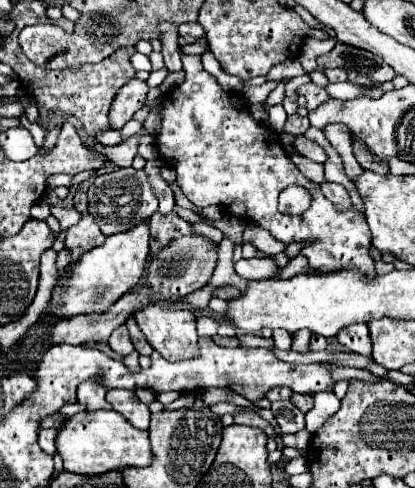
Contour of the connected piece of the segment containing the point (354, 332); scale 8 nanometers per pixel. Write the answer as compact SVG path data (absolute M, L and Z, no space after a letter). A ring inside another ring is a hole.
M366 324L348 326L346 330L342 330L342 334L338 334L338 342L350 352L356 352L362 356L372 354L372 342L370 342L370 332Z

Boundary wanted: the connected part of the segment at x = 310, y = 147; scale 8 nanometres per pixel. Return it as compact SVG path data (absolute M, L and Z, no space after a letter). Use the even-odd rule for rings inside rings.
M296 136L294 138L294 148L298 150L298 154L302 154L302 156L314 160L314 162L320 162L320 164L324 164L326 158L328 158L326 152L316 142L308 140L306 136Z

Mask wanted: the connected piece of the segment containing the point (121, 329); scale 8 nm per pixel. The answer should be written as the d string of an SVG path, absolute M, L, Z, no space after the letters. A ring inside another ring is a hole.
M118 326L118 328L114 330L114 334L110 336L108 344L110 344L110 348L112 348L116 354L120 354L120 356L128 356L128 354L134 352L134 346L132 346L132 342L130 342L130 334L128 334L128 328L126 328L126 326Z

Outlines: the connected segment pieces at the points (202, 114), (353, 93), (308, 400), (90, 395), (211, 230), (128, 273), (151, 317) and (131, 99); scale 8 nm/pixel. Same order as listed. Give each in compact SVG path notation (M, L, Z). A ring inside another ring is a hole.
M182 54L182 62L184 62L186 80L180 86L176 86L172 92L168 92L160 102L162 124L160 124L160 134L156 138L156 142L158 142L156 148L158 148L158 156L170 168L176 170L176 182L178 182L180 190L184 192L184 196L198 208L206 208L210 204L216 204L216 206L222 206L226 212L242 218L244 222L256 222L258 226L268 230L274 238L282 240L284 244L314 238L316 242L304 246L302 254L308 258L310 266L318 274L344 270L344 268L360 268L366 274L366 278L376 276L374 260L368 254L370 236L366 232L366 220L362 218L362 214L356 208L346 210L346 212L338 212L334 208L334 204L322 194L320 186L312 184L308 178L302 176L302 172L286 156L286 152L282 150L282 146L274 138L274 134L268 132L264 126L260 126L250 116L248 102L244 102L242 96L238 98L236 94L226 92L216 82L216 78L204 70L200 56ZM290 184L306 188L312 196L312 206L300 216L284 216L278 212L278 194L284 188L288 188Z
M350 82L329 83L325 90L332 98L340 99L342 101L362 98L362 96L368 96L368 98L380 98L380 96L384 94L384 90L380 90L380 88L360 88L360 86L350 84Z
M292 394L290 402L292 402L296 408L300 408L304 414L306 414L306 412L310 412L310 410L312 410L312 406L314 406L314 400L312 400L312 396L310 396L310 394Z
M88 380L78 386L78 402L86 406L86 410L112 410L112 406L106 402L108 388L98 384L98 380Z
M196 222L196 224L192 224L192 228L194 228L194 232L202 234L202 236L206 236L206 238L212 238L214 242L220 242L220 240L224 238L224 236L218 236L218 232L216 232L214 226L204 224L204 222Z
M148 222L138 224L130 232L108 236L102 246L92 248L82 254L70 268L60 276L50 302L50 318L74 318L76 314L104 314L110 306L126 292L130 292L140 276L144 274L146 258L148 258Z
M156 302L146 306L144 310L134 314L134 320L138 322L140 330L144 332L150 346L160 352L166 360L178 362L178 360L190 360L198 358L198 334L196 334L196 320L190 310L182 302Z
M138 78L122 86L122 90L118 92L110 108L110 128L112 130L122 130L122 126L136 114L136 110L144 106L148 90L150 90L148 84Z

